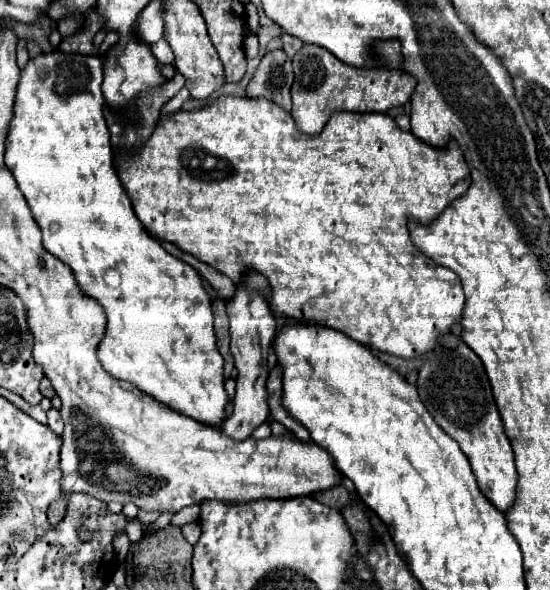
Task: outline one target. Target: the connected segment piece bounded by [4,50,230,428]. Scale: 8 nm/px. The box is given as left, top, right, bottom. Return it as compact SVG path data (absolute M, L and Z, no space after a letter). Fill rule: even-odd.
M54 50L30 58L24 70L20 70L16 86L14 116L4 140L4 164L12 172L42 230L44 248L72 270L78 288L106 312L108 326L98 348L104 368L114 378L134 384L158 404L206 426L222 428L230 396L224 390L224 360L216 348L210 296L204 290L200 274L148 236L132 210L130 198L114 168L110 132L102 116L102 78L104 60L100 56Z

